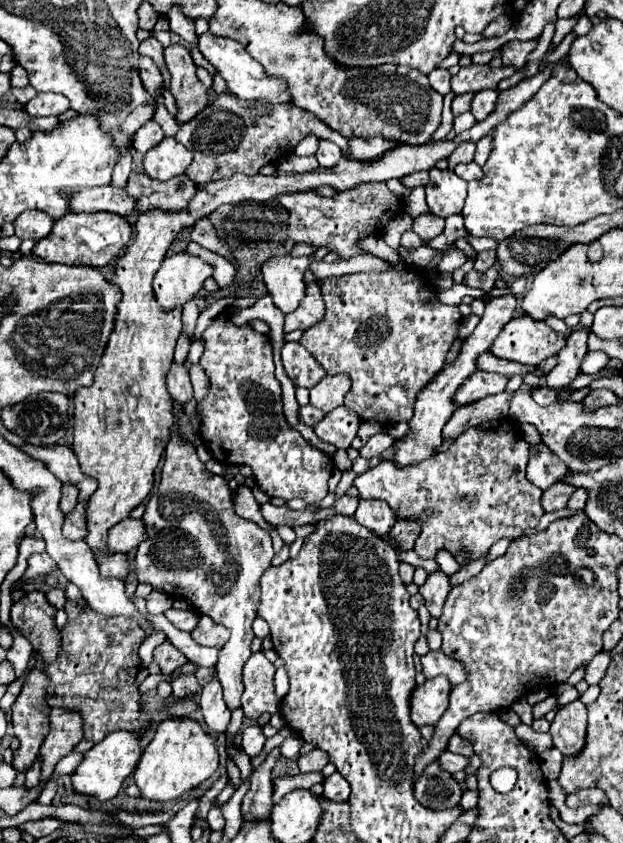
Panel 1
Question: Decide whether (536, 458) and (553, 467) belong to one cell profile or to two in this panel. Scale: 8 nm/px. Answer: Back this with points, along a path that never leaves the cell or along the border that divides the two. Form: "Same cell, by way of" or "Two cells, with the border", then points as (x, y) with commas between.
Same cell, by way of (553, 464)

